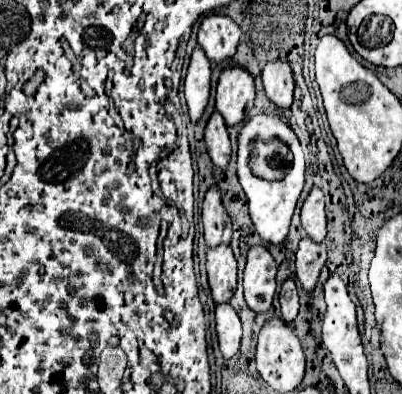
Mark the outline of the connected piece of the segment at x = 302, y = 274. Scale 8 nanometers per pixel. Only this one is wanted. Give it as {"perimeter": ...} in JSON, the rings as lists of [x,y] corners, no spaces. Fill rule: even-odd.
{"perimeter":[[[303,237],[299,241],[295,275],[307,293],[311,293],[315,289],[315,283],[325,265],[325,259],[327,259],[327,249],[323,243],[313,243],[313,239],[309,239],[309,237]]]}

